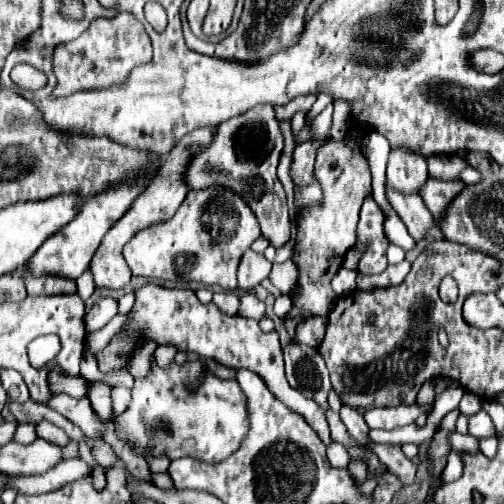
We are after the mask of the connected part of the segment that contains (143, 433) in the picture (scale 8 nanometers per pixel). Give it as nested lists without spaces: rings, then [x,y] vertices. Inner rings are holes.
[[[200,361],[194,363],[184,363],[184,365],[176,365],[172,363],[172,367],[168,371],[160,369],[154,363],[152,375],[148,375],[146,379],[136,379],[136,385],[132,389],[132,403],[128,407],[126,413],[116,417],[116,433],[128,441],[132,445],[132,449],[138,455],[168,455],[170,459],[178,459],[178,457],[196,457],[202,459],[206,463],[218,463],[224,461],[226,457],[230,457],[230,453],[234,453],[234,449],[238,449],[238,445],[242,443],[242,437],[248,433],[246,429],[246,397],[242,397],[242,391],[238,389],[236,381],[222,381],[218,377],[214,377],[212,373],[206,373],[204,381],[200,383],[196,393],[190,393],[184,385],[198,381],[202,373],[202,365]]]

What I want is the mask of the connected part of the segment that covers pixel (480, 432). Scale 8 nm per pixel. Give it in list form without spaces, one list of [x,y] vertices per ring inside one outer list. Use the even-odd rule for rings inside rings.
[[[478,411],[474,415],[470,415],[470,421],[468,421],[468,433],[478,437],[478,439],[484,439],[484,437],[494,437],[494,423],[490,419],[490,415],[486,411]]]

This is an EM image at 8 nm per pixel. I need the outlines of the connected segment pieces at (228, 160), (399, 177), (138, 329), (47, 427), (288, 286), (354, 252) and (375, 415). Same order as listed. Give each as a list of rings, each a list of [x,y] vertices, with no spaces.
[[[256,105],[246,113],[232,117],[220,123],[218,133],[214,133],[214,145],[194,157],[194,165],[190,165],[190,173],[186,179],[192,189],[204,189],[206,181],[218,181],[222,187],[234,189],[256,213],[260,221],[262,235],[276,249],[286,245],[292,237],[292,221],[288,213],[286,193],[282,183],[276,177],[276,167],[284,149],[284,137],[280,131],[280,121],[274,115],[272,105]]]
[[[392,147],[388,165],[386,165],[386,179],[394,189],[402,189],[402,193],[416,193],[426,181],[426,161],[418,153],[404,151],[404,147]]]
[[[146,283],[140,289],[136,289],[134,295],[136,301],[130,311],[128,323],[110,339],[110,343],[102,351],[96,353],[100,373],[126,369],[128,359],[140,341],[154,341],[156,345],[174,345],[178,351],[198,353],[204,359],[216,359],[224,367],[254,371],[262,377],[262,381],[274,393],[274,397],[278,397],[290,411],[302,415],[308,421],[308,425],[322,437],[324,445],[332,441],[324,411],[314,401],[302,397],[302,393],[288,385],[276,331],[264,333],[258,327],[258,321],[254,319],[246,319],[240,315],[224,315],[214,303],[202,305],[190,289],[164,289],[154,283]]]
[[[40,421],[40,423],[36,425],[36,433],[38,433],[38,439],[50,441],[50,443],[54,443],[54,445],[58,445],[58,447],[68,445],[68,441],[70,441],[70,437],[68,437],[60,427],[56,427],[56,425],[50,423],[50,421]]]
[[[292,259],[272,267],[269,278],[272,284],[282,293],[289,294],[298,280],[298,269]]]
[[[362,247],[358,249],[350,249],[350,253],[346,253],[346,257],[344,257],[344,267],[346,269],[352,269],[352,271],[356,271],[358,269],[358,261],[360,261],[360,257],[362,257],[364,253],[362,253]]]
[[[432,403],[428,405],[398,405],[398,407],[390,407],[390,409],[370,409],[364,413],[364,421],[370,429],[396,429],[396,427],[404,427],[416,421],[418,415],[422,413],[432,413]]]

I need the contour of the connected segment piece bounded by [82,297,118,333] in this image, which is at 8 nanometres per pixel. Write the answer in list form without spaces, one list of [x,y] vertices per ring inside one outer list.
[[[110,297],[100,299],[90,311],[86,311],[86,315],[82,319],[84,321],[84,329],[88,333],[102,329],[116,315],[116,307],[118,307],[118,301],[114,301]]]

